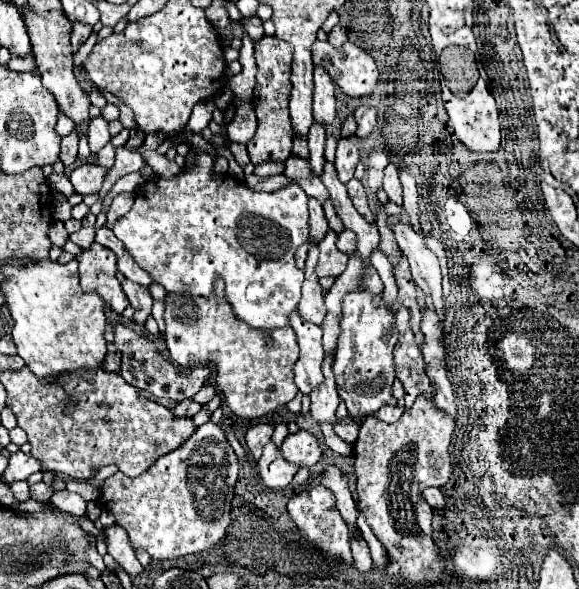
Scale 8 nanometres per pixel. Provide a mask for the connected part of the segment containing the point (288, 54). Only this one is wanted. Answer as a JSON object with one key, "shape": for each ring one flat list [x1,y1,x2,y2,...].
{"shape":[[264,35,254,45,258,75,256,75,252,105,256,105,258,129,256,129,256,135,252,137,252,141,248,143,248,153,250,153,250,159,254,165,264,163,264,161,284,163,292,155,292,127,290,127,290,113,288,113,290,91,292,91,292,83,290,83,292,55,294,55,294,49,290,47,290,43,286,43,278,37]]}

